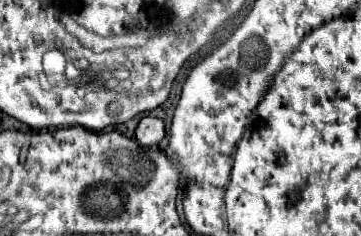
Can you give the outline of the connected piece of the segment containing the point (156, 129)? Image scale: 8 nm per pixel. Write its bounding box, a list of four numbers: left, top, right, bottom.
[135,117,165,147]

